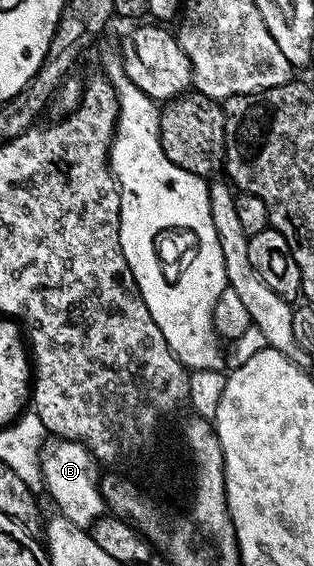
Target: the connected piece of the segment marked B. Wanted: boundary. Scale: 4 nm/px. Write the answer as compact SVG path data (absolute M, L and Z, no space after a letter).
M55 440L42 451L42 485L47 486L47 494L55 501L60 515L68 518L75 526L89 528L98 518L104 517L105 499L101 489L101 477L95 471L97 459L82 442Z

